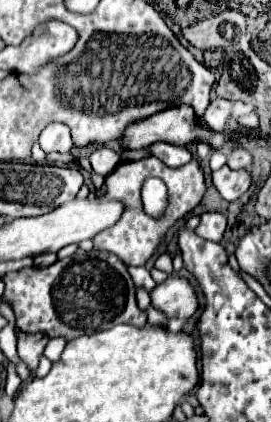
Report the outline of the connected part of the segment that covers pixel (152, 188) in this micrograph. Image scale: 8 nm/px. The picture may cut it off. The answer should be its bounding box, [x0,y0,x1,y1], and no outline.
[142,177,166,217]

